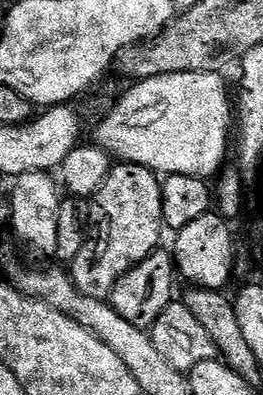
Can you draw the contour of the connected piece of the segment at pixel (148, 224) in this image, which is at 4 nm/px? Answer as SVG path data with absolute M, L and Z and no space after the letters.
M122 162L109 171L89 202L89 230L79 256L71 263L73 283L83 296L108 299L121 277L162 245L161 184L158 175L139 164Z

